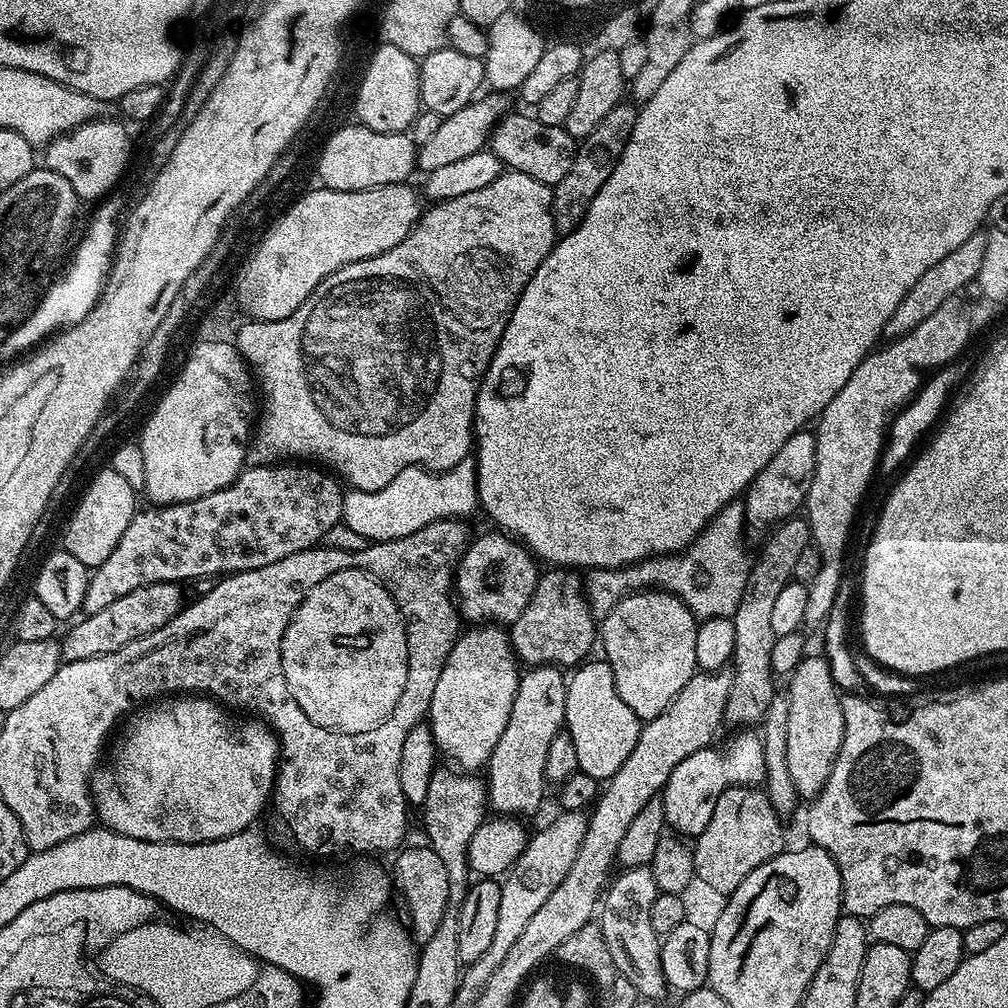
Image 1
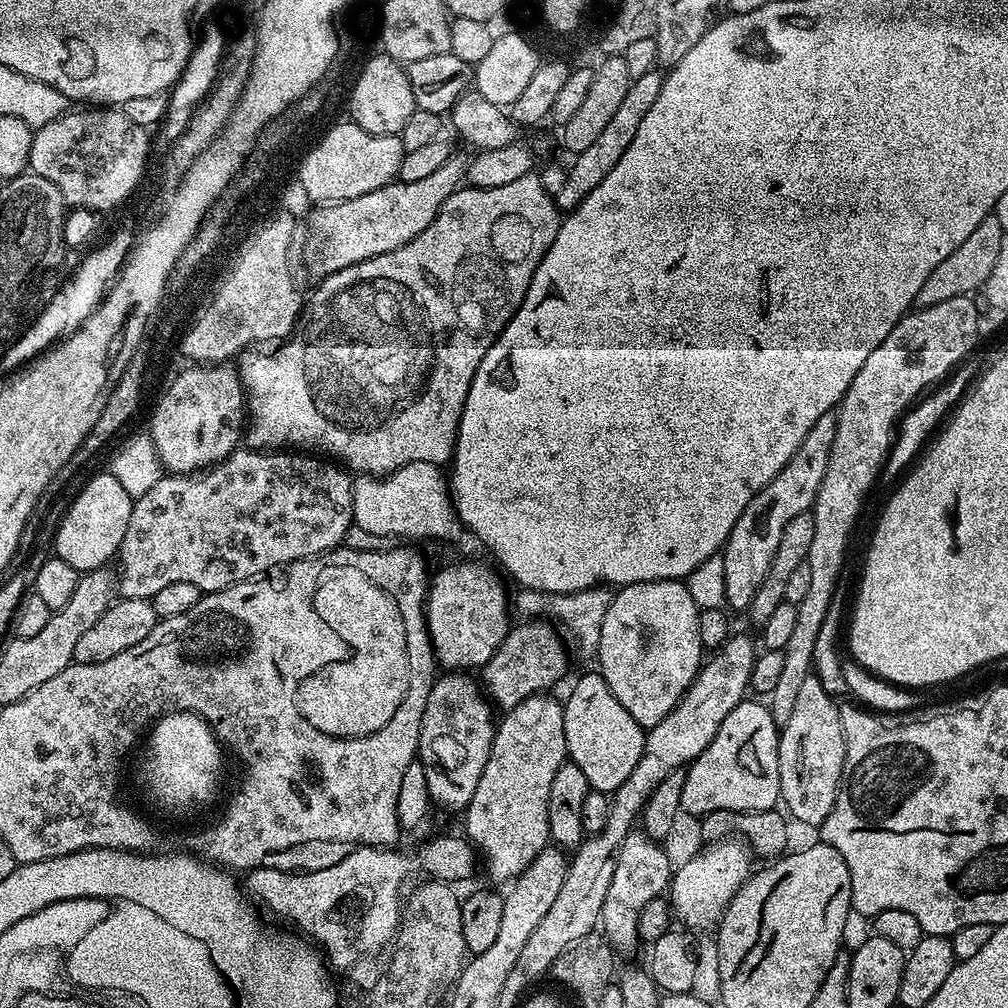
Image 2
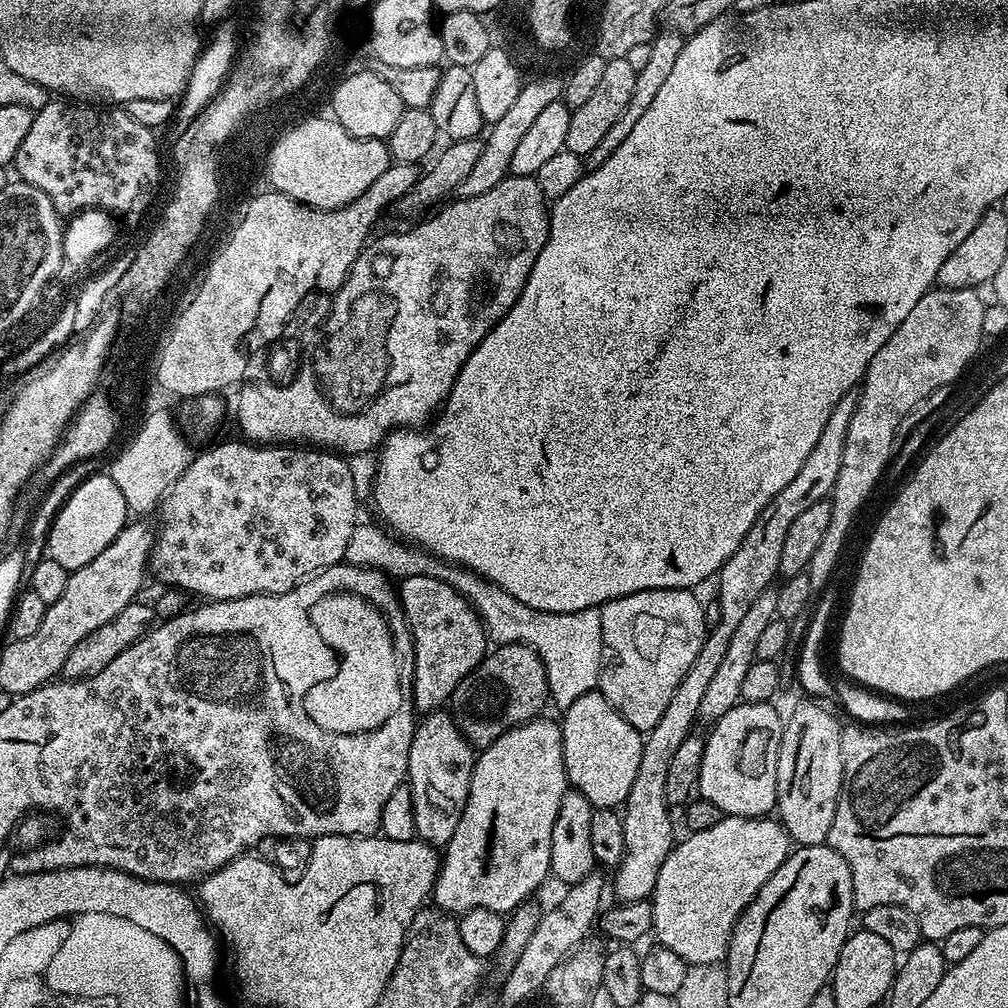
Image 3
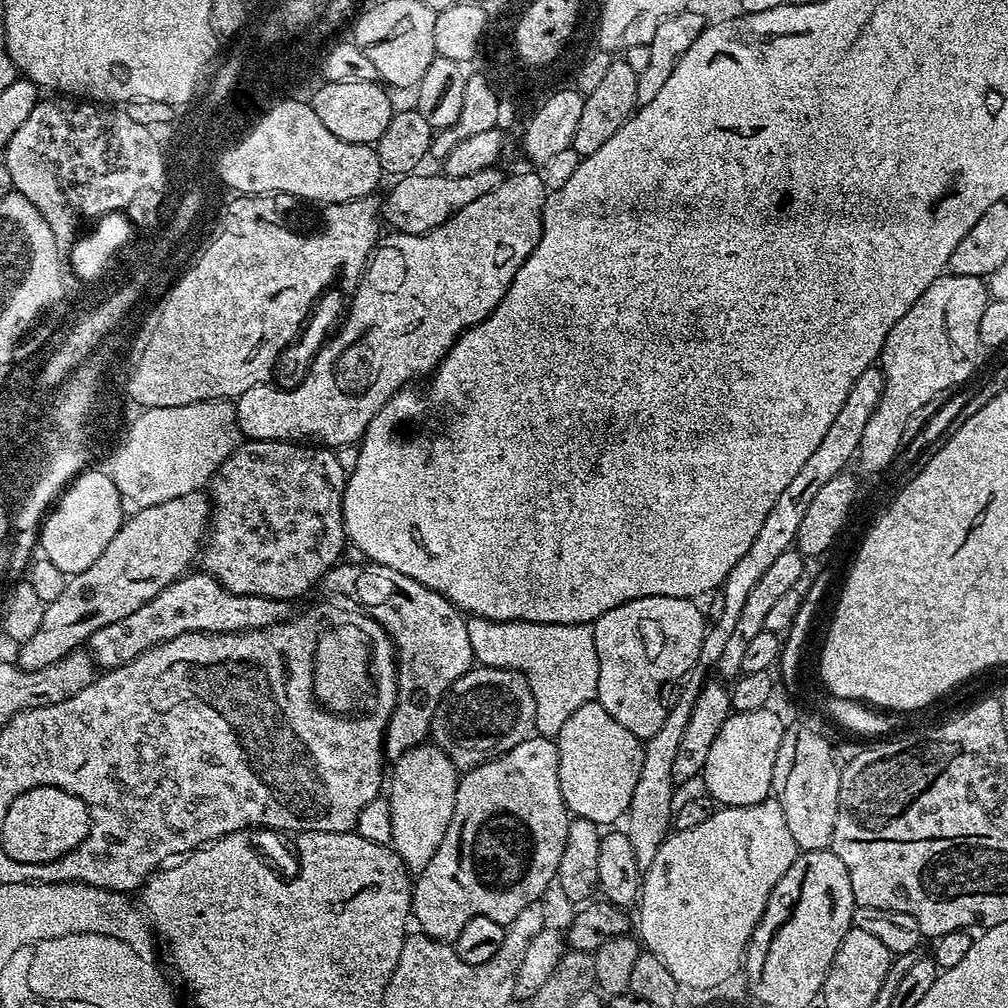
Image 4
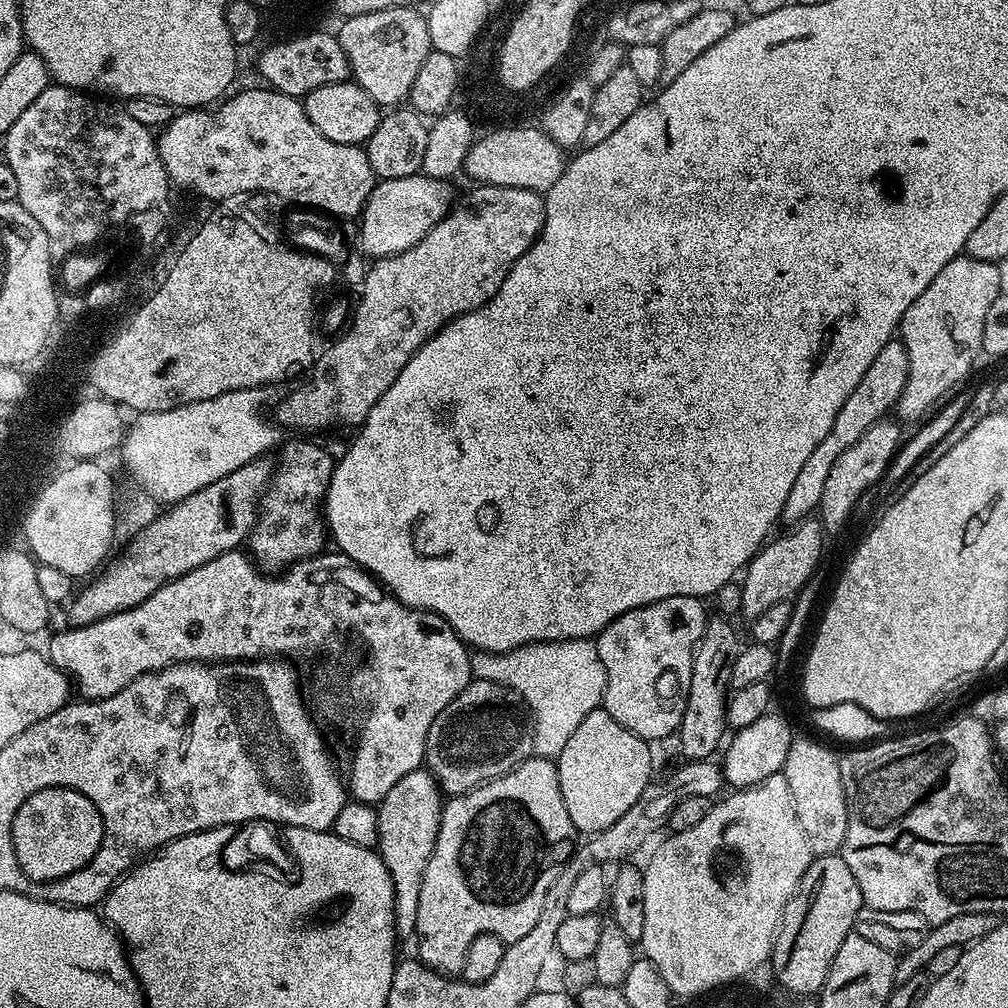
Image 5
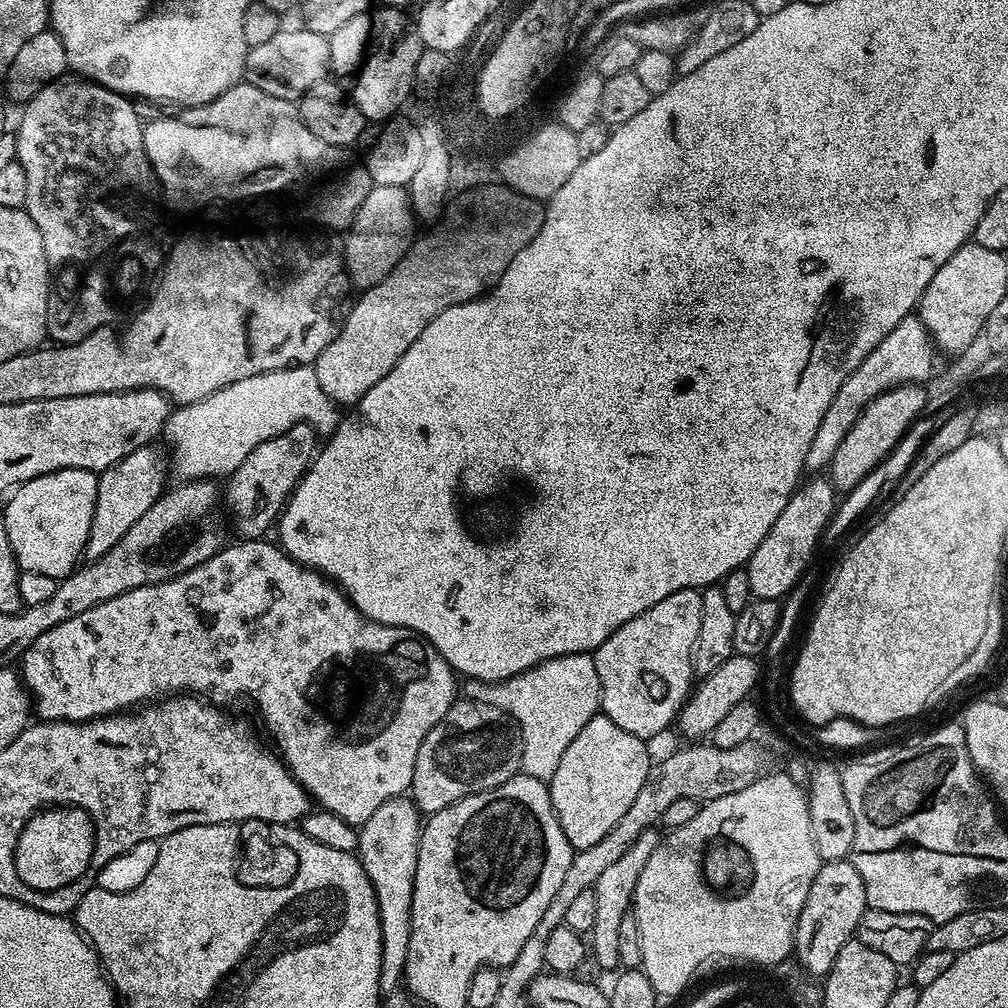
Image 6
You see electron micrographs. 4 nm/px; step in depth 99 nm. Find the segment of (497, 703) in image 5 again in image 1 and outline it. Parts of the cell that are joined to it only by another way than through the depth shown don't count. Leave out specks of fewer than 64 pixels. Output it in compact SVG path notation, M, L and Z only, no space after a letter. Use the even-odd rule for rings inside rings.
M552 566L534 586L534 594L530 602L526 602L526 610L522 610L510 628L512 648L525 665L555 662L560 666L576 666L591 653L588 651L592 643L595 645L598 640L598 620L588 605L586 584L580 576L581 573L571 566Z

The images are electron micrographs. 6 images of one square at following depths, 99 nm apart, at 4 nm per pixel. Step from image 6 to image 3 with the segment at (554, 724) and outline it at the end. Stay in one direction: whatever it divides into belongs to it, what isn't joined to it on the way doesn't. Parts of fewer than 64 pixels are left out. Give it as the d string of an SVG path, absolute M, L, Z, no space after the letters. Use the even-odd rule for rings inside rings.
M357 523L346 546L344 560L347 563L359 568L379 568L392 578L429 576L444 580L454 590L462 593L480 613L480 621L493 645L525 644L540 655L548 679L548 695L551 703L557 704L557 709L569 708L571 704L578 702L578 698L582 698L582 694L593 691L599 685L600 670L606 660L600 608L587 608L566 614L534 610L518 602L518 598L506 594L502 586L484 579L477 572L461 568L458 564L450 564L424 548L413 546L389 534L379 523L376 524Z

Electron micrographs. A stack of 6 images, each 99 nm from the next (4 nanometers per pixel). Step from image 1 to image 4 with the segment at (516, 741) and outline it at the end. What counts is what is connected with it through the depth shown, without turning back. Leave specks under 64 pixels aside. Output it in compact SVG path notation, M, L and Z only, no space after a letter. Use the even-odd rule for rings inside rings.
M534 734L526 742L514 746L514 750L510 750L493 760L488 760L477 768L469 768L459 777L456 786L456 801L454 802L454 818L450 818L450 826L446 826L446 838L442 838L442 846L438 846L438 854L434 854L434 858L430 858L427 866L415 877L412 886L412 916L415 923L416 920L420 923L417 924L419 931L426 936L435 937L436 940L452 942L462 930L462 926L466 926L466 922L470 922L470 918L475 916L494 918L494 922L508 926L518 918L518 914L522 914L522 910L526 910L526 906L537 903L541 899L540 895L548 887L553 887L558 862L562 862L562 850L566 850L568 821L570 819L570 813L562 798L562 790L558 782L559 765L555 739Z

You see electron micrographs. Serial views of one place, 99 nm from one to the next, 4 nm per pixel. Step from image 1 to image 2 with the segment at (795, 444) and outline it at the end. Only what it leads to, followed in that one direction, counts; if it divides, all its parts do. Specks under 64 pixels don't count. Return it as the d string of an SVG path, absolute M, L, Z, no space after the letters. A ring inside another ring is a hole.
M836 412L822 414L814 426L810 426L806 438L802 438L802 446L782 466L782 470L766 485L756 497L749 502L746 510L730 530L727 542L722 549L724 561L724 589L726 604L733 612L743 613L754 602L754 594L758 594L758 586L770 574L770 562L774 562L774 554L778 551L778 542L782 539L782 530L786 530L790 518L809 511L818 494L818 486L822 486L822 478L826 478L826 466L830 458L830 450L834 446L836 433Z

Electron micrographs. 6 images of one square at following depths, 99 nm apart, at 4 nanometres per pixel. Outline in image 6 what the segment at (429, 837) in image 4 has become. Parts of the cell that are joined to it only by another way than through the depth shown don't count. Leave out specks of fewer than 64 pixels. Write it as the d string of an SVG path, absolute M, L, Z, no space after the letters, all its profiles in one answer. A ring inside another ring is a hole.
M407 795L382 802L364 824L359 825L358 855L374 886L378 898L378 918L382 922L382 974L380 991L391 994L401 987L406 966L406 950L410 950L410 910L414 898L414 870L418 870L418 850L422 813L416 801Z

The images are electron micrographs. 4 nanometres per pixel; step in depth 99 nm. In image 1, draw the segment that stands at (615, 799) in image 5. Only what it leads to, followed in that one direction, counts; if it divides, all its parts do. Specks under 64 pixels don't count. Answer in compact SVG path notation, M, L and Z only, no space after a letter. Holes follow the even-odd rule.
M585 659L573 671L577 672L567 677L564 717L574 750L578 750L579 771L598 782L607 782L620 769L622 762L630 758L630 750L634 750L634 742L638 742L642 721L622 700L614 680L614 670L610 670L607 660L592 659Z

